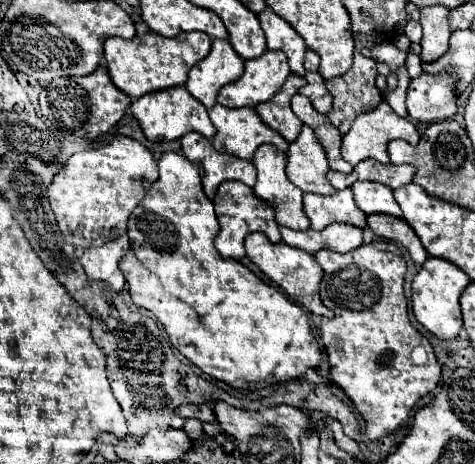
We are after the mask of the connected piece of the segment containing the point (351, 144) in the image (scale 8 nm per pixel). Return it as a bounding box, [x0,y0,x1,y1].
[340,100,420,166]

